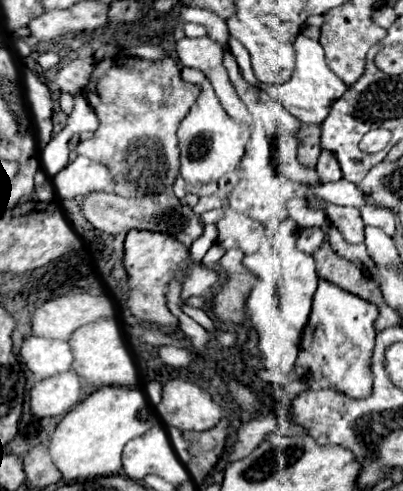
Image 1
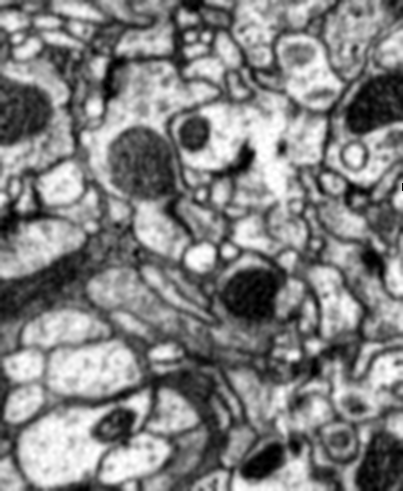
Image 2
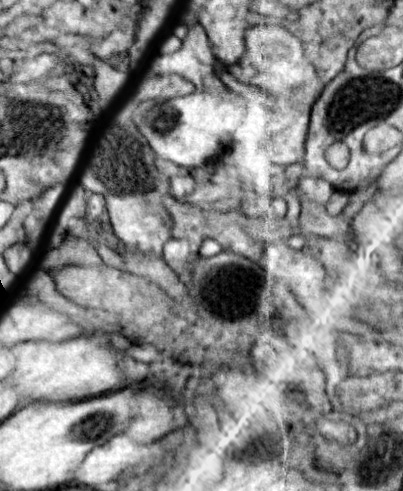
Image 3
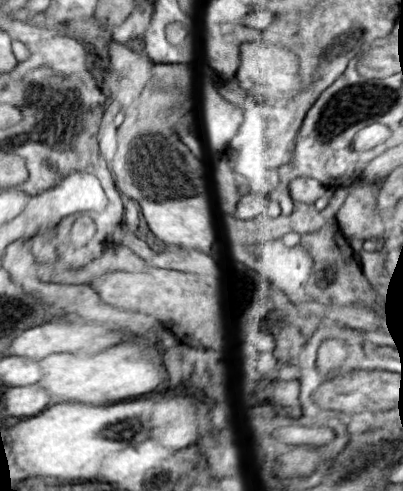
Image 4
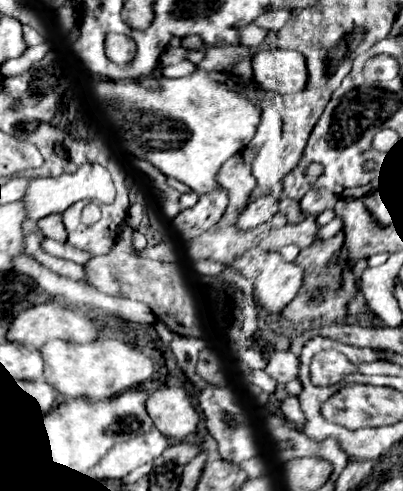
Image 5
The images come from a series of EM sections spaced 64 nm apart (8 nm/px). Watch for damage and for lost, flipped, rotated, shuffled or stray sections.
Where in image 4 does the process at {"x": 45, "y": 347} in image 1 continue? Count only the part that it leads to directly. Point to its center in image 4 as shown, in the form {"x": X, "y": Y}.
{"x": 15, "y": 370}

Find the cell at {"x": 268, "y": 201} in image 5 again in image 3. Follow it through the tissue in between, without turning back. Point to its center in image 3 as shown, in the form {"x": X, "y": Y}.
{"x": 258, "y": 209}

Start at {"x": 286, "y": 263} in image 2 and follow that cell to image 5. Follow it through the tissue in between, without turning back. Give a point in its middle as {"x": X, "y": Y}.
{"x": 277, "y": 285}

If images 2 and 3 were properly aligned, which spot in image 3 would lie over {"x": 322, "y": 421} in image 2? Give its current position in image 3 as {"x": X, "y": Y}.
{"x": 320, "y": 412}

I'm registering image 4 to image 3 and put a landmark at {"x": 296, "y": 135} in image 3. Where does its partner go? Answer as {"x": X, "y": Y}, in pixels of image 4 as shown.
{"x": 289, "y": 139}

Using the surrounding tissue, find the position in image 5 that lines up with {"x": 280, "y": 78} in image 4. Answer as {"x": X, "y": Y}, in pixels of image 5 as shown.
{"x": 294, "y": 79}

